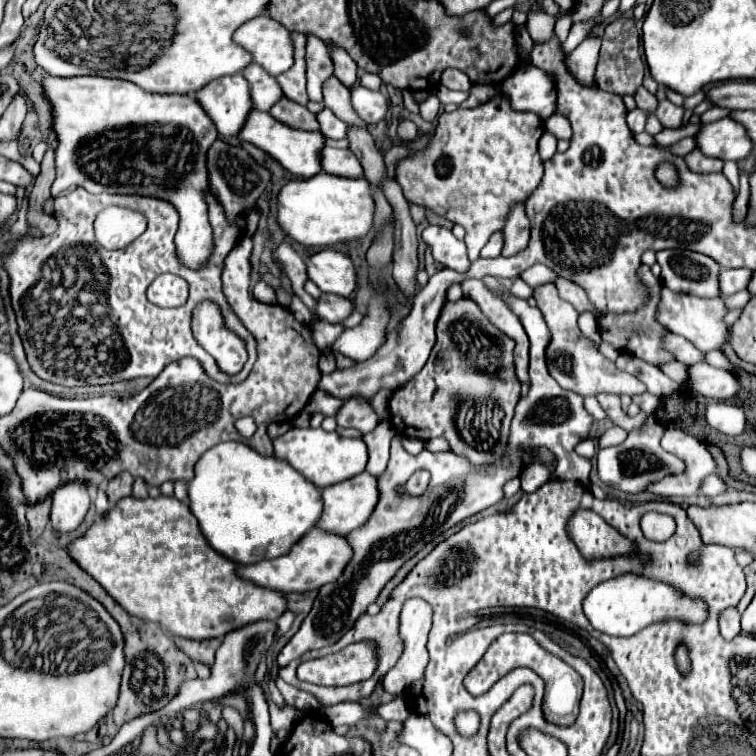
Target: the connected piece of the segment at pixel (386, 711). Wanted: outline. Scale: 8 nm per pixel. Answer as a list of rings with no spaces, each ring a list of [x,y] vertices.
[[[397,696],[397,698],[393,698],[391,702],[381,704],[381,706],[377,708],[377,714],[379,714],[381,718],[385,718],[385,720],[397,720],[397,722],[403,722],[411,712],[409,712],[409,708],[407,708],[405,698]]]

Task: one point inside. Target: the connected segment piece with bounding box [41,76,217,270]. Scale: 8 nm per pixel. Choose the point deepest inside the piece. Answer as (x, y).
(113, 137)

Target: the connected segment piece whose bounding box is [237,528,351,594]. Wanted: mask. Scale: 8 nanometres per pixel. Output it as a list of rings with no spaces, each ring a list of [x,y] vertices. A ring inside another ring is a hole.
[[[313,528],[285,556],[263,560],[251,566],[239,566],[237,576],[243,580],[251,580],[257,586],[271,588],[283,594],[307,592],[313,588],[321,588],[323,584],[335,582],[335,578],[339,578],[349,560],[351,560],[351,548],[347,546],[347,540],[343,536],[335,536],[319,528]]]

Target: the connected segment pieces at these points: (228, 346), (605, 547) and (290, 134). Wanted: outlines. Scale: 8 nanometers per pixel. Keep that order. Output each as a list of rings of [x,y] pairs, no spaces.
[[[211,302],[201,304],[195,310],[191,328],[195,338],[215,358],[217,366],[225,374],[237,374],[243,368],[247,362],[247,350],[241,338],[223,326],[223,318],[217,306],[211,306]]]
[[[581,508],[571,514],[567,522],[567,532],[581,554],[585,554],[587,560],[597,558],[611,558],[611,556],[633,556],[637,552],[637,546],[633,542],[627,542],[627,538],[613,530],[603,518],[599,518],[597,512]]]
[[[251,110],[243,130],[237,134],[239,140],[249,142],[257,148],[261,148],[263,152],[267,152],[269,156],[273,156],[285,170],[289,170],[295,176],[301,178],[311,178],[313,174],[321,172],[319,166],[319,152],[323,148],[323,136],[321,132],[303,132],[303,130],[291,130],[289,126],[283,126],[279,120],[271,118],[269,112],[259,112],[259,110]]]

